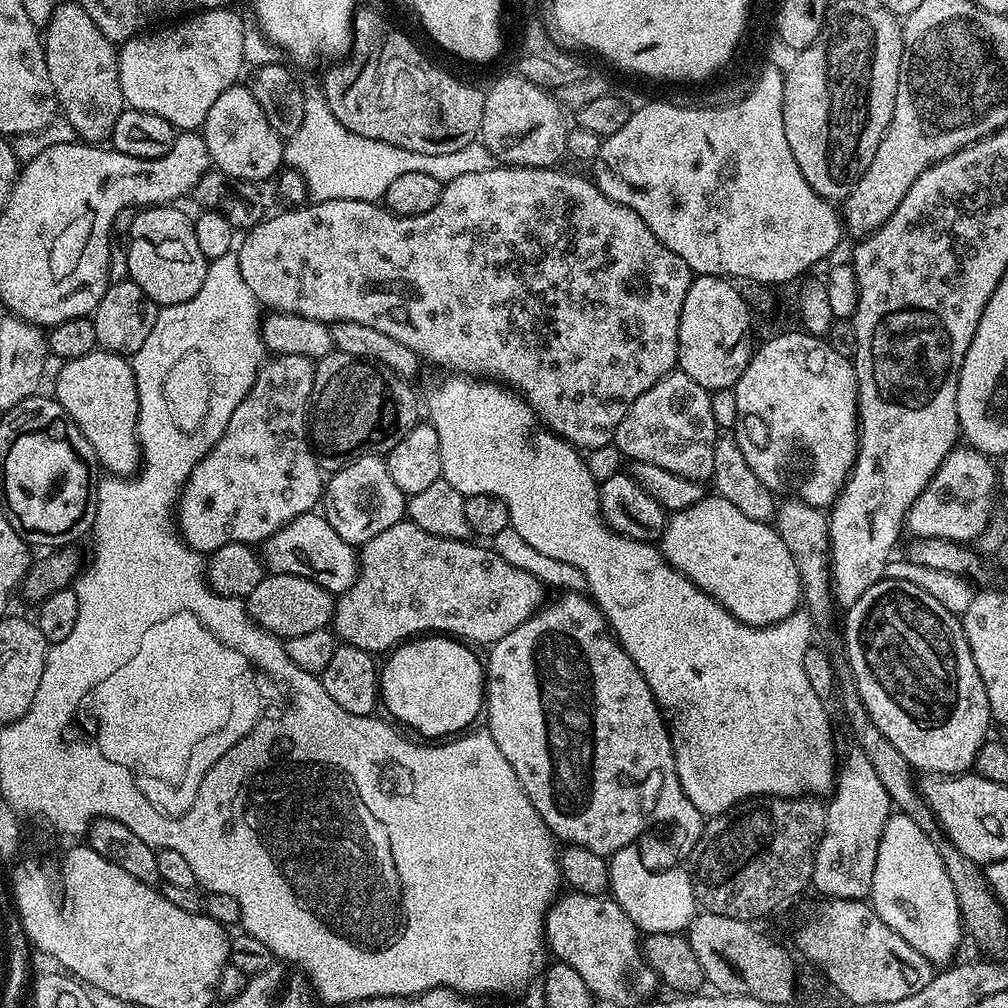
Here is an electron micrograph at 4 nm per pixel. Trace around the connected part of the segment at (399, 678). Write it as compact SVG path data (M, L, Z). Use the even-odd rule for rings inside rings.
M424 634L391 649L390 655L387 657L389 660L385 664L383 661L382 667L379 669L379 699L382 701L383 707L384 704L388 707L389 714L387 713L387 715L393 721L401 720L406 727L421 732L424 735L421 737L424 738L452 738L463 733L469 727L467 724L479 712L481 715L482 705L486 700L486 668L481 657L479 660L471 650L473 651L467 643L447 634Z

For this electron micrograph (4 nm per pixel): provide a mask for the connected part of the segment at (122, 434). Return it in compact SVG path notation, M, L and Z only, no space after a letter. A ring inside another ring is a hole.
M97 350L82 358L65 360L59 367L54 399L63 406L78 430L82 430L86 442L94 446L101 469L113 476L133 475L139 469L142 457L138 435L138 386L131 363L113 352Z

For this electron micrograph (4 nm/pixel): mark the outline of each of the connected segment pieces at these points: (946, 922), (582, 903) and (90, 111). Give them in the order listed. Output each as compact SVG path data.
M889 816L882 830L870 903L878 918L882 918L894 934L902 934L902 938L933 965L947 965L959 950L960 939L965 939L966 929L954 894L954 882L950 882L946 874L946 866L942 866L934 842L905 816Z
M571 890L565 891L548 909L544 922L544 935L547 947L557 961L574 966L582 982L592 991L597 1001L609 1000L612 1004L640 1004L658 985L656 971L648 964L641 948L641 933L630 922L626 910L618 906L611 895L591 896Z
M75 2L57 3L52 20L46 25L46 31L42 36L44 42L44 57L46 58L46 66L50 70L50 80L54 82L54 90L58 99L58 108L62 113L63 119L67 121L68 125L73 128L75 135L79 137L85 144L95 144L97 146L103 145L105 141L111 137L114 130L114 122L118 122L120 115L124 113L125 103L124 95L122 94L122 86L120 85L120 57L118 55L118 48L113 41L106 38L106 34L102 34L102 30L98 30L98 26L94 26L94 18L90 18L90 14L86 14L86 10L82 10L82 6L78 6Z

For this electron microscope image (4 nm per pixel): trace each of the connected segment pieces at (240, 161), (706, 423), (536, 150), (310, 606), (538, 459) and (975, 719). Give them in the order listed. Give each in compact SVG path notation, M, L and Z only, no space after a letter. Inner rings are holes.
M237 82L222 90L222 95L210 106L202 125L206 150L210 154L215 171L225 172L230 178L265 182L277 175L284 164L284 140L266 122L262 106L258 106L251 87Z
M673 370L630 406L618 426L614 444L628 455L629 461L654 462L654 466L662 466L662 470L670 470L670 474L708 482L714 470L717 439L709 389L698 386L698 382L684 372Z
M519 74L504 76L486 88L479 139L503 165L517 168L550 168L559 165L559 160L565 159L568 150L570 124L569 121L564 121L564 115L565 109L549 89L534 86L534 82L526 82L526 78Z
M272 572L265 574L262 582L258 582L258 587L246 597L246 611L260 627L278 637L287 638L329 627L336 612L336 600L333 593L327 592L310 578Z
M448 374L444 381L433 390L426 400L426 416L438 430L438 446L442 450L442 470L440 475L454 490L458 490L464 496L470 496L473 492L485 492L494 494L506 502L510 510L510 526L539 550L541 554L550 554L550 558L558 558L558 562L570 562L570 566L576 566L582 570L582 574L588 583L588 592L597 608L604 613L608 627L612 629L620 645L626 650L626 654L638 666L638 670L646 678L650 690L654 694L657 704L666 713L670 721L672 734L672 753L676 759L676 773L680 779L682 790L690 802L705 817L711 818L720 812L727 812L734 804L741 800L750 800L753 796L815 796L824 798L833 791L838 779L838 752L836 756L836 740L832 737L832 720L828 717L828 708L825 697L814 694L810 681L806 679L806 669L802 667L802 661L806 659L806 650L813 643L812 627L814 621L807 610L791 612L784 620L777 624L771 624L765 628L755 628L749 624L743 624L738 618L730 615L721 604L710 594L706 594L694 582L690 582L674 566L670 566L664 559L664 553L655 543L647 540L627 540L619 536L613 528L608 527L604 515L600 512L600 489L598 476L588 469L588 464L583 460L576 445L569 444L567 440L557 436L551 428L544 427L535 410L526 403L519 392L491 379L473 378L463 374Z
M887 578L879 580L874 586L870 586L870 590L866 590L866 594L862 594L862 598L858 598L858 602L854 602L846 609L845 616L848 616L844 620L844 648L848 651L846 662L850 666L852 677L858 686L858 692L874 722L874 726L878 726L878 730L882 730L882 734L886 734L890 746L894 746L894 750L898 750L898 754L902 754L902 758L906 758L906 762L911 764L913 769L920 771L921 768L921 773L942 776L967 773L975 765L978 750L983 746L986 737L989 735L992 711L986 698L986 686L978 674L978 666L974 666L972 651L966 642L961 617L955 612L946 610L946 606L942 606L942 602L937 602L932 595L926 594L926 590L914 586L914 582L889 580Z

